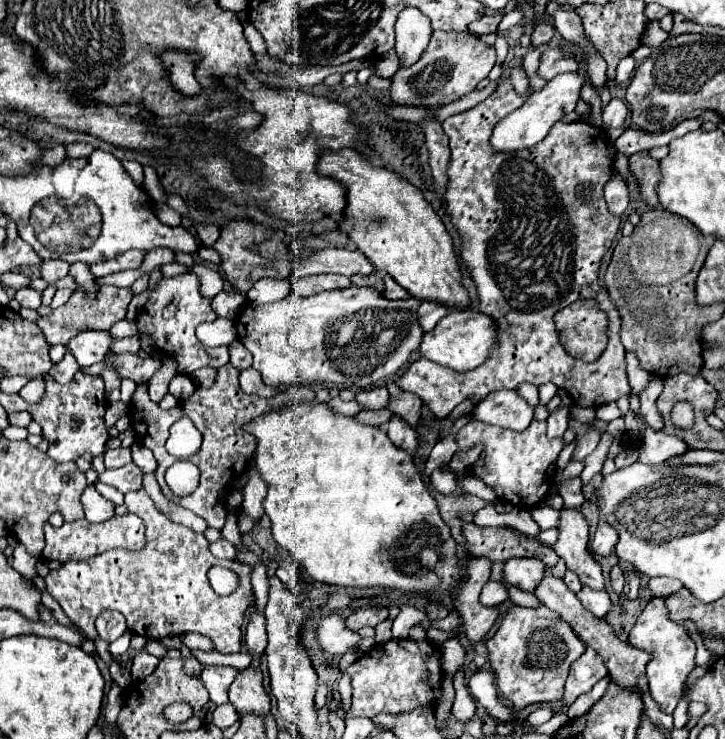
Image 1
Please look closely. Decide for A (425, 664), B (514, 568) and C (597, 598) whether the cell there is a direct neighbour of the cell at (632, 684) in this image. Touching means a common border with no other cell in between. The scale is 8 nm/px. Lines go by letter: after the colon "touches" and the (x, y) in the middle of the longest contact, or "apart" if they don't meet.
A: apart
B: touches (540, 580)
C: touches (586, 608)

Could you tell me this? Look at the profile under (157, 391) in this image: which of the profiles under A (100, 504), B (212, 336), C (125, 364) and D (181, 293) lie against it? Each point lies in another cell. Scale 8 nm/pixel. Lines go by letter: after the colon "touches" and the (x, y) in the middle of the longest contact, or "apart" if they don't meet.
A: apart
B: apart
C: touches (156, 371)
D: touches (175, 361)

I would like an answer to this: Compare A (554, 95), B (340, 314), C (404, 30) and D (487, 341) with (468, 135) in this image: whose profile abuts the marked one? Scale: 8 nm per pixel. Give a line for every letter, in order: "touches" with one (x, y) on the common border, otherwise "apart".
A: touches (521, 148)
B: touches (402, 371)
C: apart
D: touches (479, 364)

